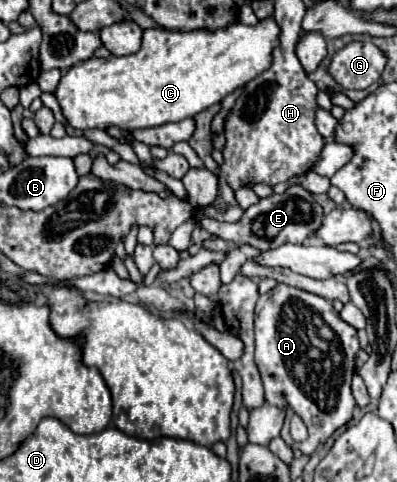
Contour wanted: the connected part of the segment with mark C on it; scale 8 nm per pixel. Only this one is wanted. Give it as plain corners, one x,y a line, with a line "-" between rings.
273,16
259,20
255,26
231,24
229,28
219,30
165,30
165,28
147,28
143,30
143,44
139,52
129,56
109,56
109,58
89,58
81,64
75,64
63,78
55,92
63,116
73,128
107,128
119,126
121,130
137,130
161,126
167,122
179,122
189,116
203,112
205,108
221,102
227,94
235,92
273,62
273,50
279,46
279,26

